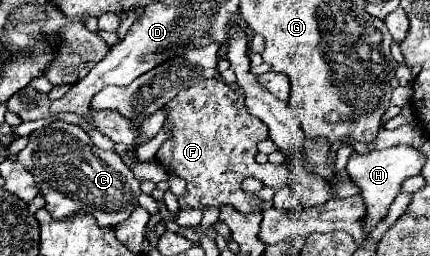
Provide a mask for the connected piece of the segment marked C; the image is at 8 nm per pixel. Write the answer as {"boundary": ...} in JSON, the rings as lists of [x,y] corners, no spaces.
{"boundary":[[[54,120],[48,130],[30,132],[28,146],[16,154],[16,160],[34,174],[46,202],[44,208],[56,220],[74,214],[92,214],[98,226],[116,226],[138,208],[142,190],[130,168],[116,152],[94,146],[90,136],[76,124]]]}

